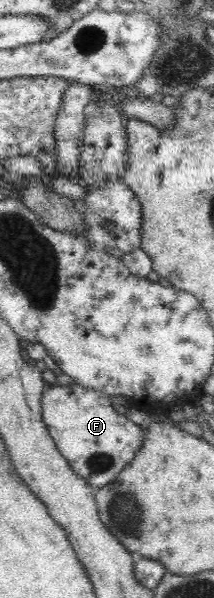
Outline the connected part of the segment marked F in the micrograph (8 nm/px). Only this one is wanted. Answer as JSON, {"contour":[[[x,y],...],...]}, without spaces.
{"contour":[[[71,382],[69,385],[52,386],[41,398],[43,423],[54,439],[57,449],[64,455],[72,470],[95,489],[112,482],[117,474],[134,458],[143,441],[143,427],[120,415],[112,405],[113,399],[102,391],[83,388]]]}

